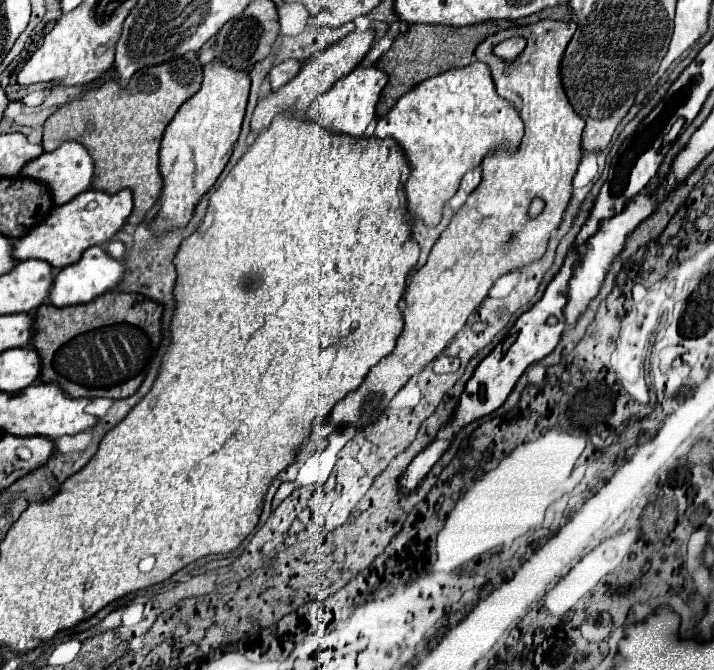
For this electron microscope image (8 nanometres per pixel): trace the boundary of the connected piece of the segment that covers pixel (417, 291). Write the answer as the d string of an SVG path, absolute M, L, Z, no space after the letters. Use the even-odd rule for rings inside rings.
M539 20L529 26L511 26L495 32L477 46L475 56L489 64L497 90L507 88L507 98L515 100L523 112L523 140L515 154L501 152L485 160L481 184L453 216L451 224L433 246L427 264L411 276L403 310L405 326L397 338L395 350L371 370L363 388L345 396L331 410L327 418L329 424L355 430L373 424L407 380L447 348L451 338L483 302L493 282L513 270L529 266L547 250L549 236L561 224L561 216L571 198L571 182L581 158L579 144L585 126L571 108L561 84L561 58L575 34L573 26L573 22ZM507 36L527 38L525 50L513 62L493 54L493 48ZM533 198L543 198L547 206L541 216L531 220L527 208ZM511 236L515 236L513 242L509 242Z

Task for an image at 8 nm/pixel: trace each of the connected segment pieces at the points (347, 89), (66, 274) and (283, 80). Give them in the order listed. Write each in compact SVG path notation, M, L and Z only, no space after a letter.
M357 66L351 74L337 80L327 94L323 94L309 110L307 118L315 120L321 128L329 128L329 132L349 134L349 136L361 136L369 122L375 118L375 104L379 102L381 90L387 84L387 74L379 72L375 66Z
M91 246L83 252L79 262L59 270L59 274L55 276L55 284L51 288L51 302L53 302L53 306L59 306L59 308L87 304L87 302L95 300L97 296L103 296L105 292L117 288L117 284L121 282L125 272L127 272L125 260L117 260L117 258L109 256L103 246Z
M285 60L277 66L271 68L269 72L269 82L271 82L271 90L279 90L283 84L287 84L287 80L293 78L293 74L297 74L301 68L299 60Z

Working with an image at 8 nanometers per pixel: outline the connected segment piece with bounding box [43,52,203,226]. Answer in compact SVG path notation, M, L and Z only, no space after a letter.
M187 52L185 56L157 66L141 68L125 88L117 78L111 78L85 92L81 98L63 104L47 118L43 150L55 150L67 140L85 144L95 160L93 188L109 194L129 188L133 192L135 208L127 222L135 226L147 216L163 190L163 176L159 172L159 144L163 130L175 108L199 90L201 78L203 70L195 52Z

